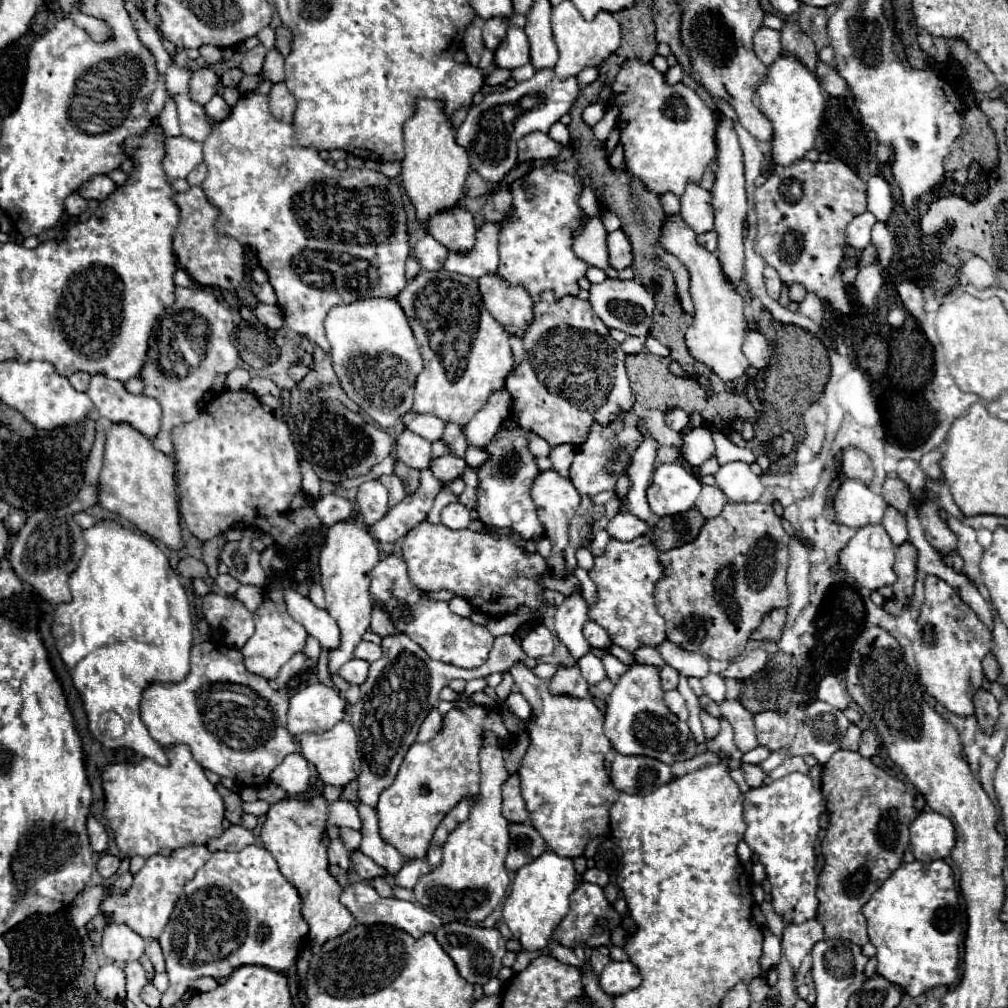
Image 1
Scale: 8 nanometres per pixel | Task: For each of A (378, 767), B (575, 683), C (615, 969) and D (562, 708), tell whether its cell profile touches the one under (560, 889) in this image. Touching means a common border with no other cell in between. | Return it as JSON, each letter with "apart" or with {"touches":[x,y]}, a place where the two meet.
{"A":"apart","B":"apart","C":"apart","D":{"touches":[560,856]}}

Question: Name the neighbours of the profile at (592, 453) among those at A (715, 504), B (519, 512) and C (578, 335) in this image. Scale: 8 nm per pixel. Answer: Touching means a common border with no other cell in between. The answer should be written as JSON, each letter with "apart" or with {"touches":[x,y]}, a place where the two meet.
{"A":"apart","B":"apart","C":{"touches":[603,424]}}

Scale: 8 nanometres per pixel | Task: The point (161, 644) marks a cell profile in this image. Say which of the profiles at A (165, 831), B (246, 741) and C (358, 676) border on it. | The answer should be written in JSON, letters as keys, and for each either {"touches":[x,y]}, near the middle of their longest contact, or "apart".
{"A":{"touches":[144,757]},"B":{"touches":[161,681]},"C":"apart"}

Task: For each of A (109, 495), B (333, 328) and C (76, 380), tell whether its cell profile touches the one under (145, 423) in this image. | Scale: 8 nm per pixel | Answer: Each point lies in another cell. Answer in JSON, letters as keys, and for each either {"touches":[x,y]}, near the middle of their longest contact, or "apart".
{"A":{"touches":[132,428]},"B":"apart","C":{"touches":[88,383]}}

